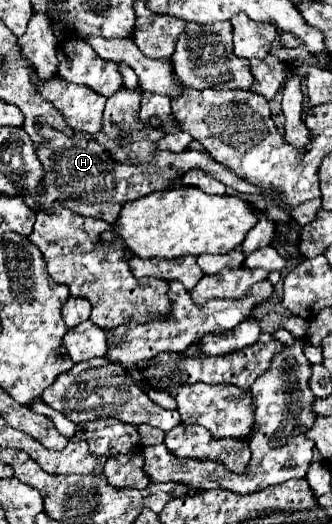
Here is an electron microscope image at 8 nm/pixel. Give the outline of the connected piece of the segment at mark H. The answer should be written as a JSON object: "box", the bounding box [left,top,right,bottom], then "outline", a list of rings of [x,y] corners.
{"box":[36,124,260,224],"outline":[[[36,124],[36,128],[40,128],[40,136],[42,136],[42,142],[36,144],[36,156],[44,168],[44,192],[40,192],[36,200],[44,204],[44,208],[40,208],[44,212],[48,212],[48,208],[54,208],[54,204],[60,202],[60,206],[80,216],[94,216],[110,224],[116,224],[120,210],[126,202],[132,202],[156,190],[170,188],[178,172],[188,172],[190,168],[202,168],[238,192],[246,192],[246,194],[260,192],[254,184],[248,184],[246,180],[234,176],[228,168],[212,160],[208,152],[184,150],[176,154],[176,152],[156,150],[152,152],[152,160],[148,164],[116,162],[108,156],[108,152],[104,152],[104,148],[100,148],[100,144],[96,144],[96,140],[92,140],[88,132],[74,132],[72,136],[68,136],[66,132],[46,128],[44,124]]]}

